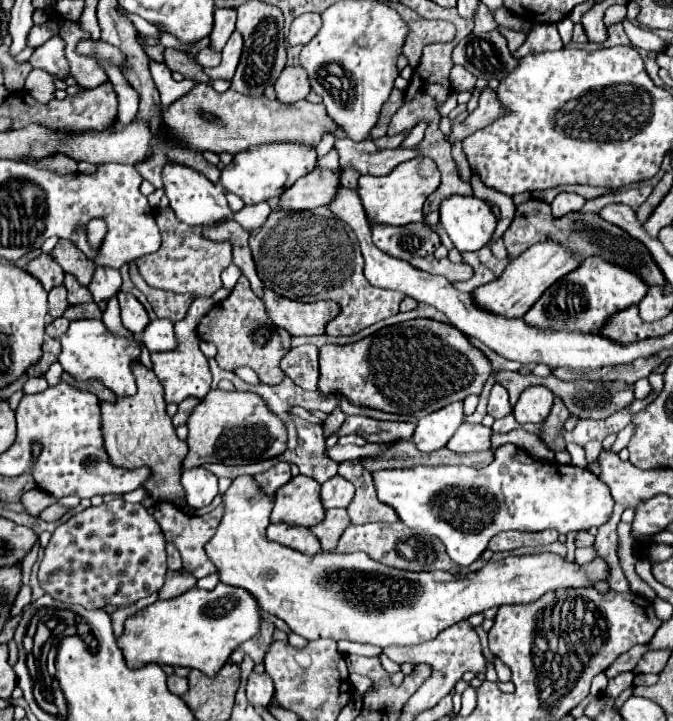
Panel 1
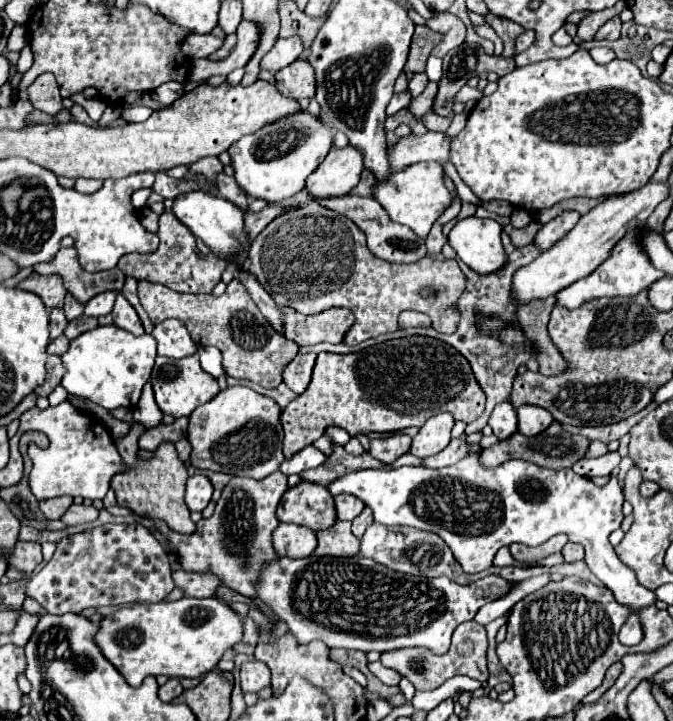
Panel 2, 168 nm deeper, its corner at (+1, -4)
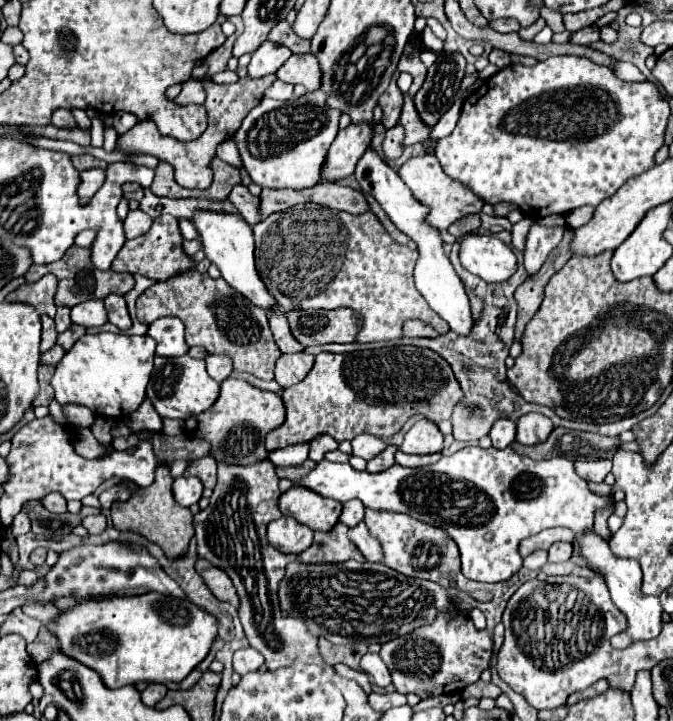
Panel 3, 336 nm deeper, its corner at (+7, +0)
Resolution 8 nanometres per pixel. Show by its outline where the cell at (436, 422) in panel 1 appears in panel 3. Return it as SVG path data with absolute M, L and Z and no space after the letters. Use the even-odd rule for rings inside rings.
M421 419L405 433L403 445L399 449L409 455L441 453L443 451L443 435L433 421Z

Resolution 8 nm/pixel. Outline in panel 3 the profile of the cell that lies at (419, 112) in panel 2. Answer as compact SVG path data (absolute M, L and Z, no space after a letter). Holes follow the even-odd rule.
M409 43L409 45L405 47L405 51L403 51L403 57L401 57L401 61L399 61L399 71L407 71L407 73L413 75L413 85L411 85L411 89L409 89L409 95L413 97L413 95L419 91L419 87L423 85L427 69L425 69L425 65L423 65L421 59L419 59L419 51L413 49L411 43Z

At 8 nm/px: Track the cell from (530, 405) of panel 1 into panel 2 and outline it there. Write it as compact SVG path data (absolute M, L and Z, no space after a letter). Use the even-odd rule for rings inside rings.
M537 405L517 407L517 417L519 417L519 433L523 433L527 437L533 437L533 435L541 433L553 421L551 413L547 413L545 409L539 409Z

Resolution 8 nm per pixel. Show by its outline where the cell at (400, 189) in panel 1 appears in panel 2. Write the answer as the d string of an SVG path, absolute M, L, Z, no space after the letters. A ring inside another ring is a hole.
M415 163L399 173L393 173L387 181L377 181L373 197L383 205L395 223L411 227L419 237L429 235L433 223L451 203L451 193L443 185L443 169L439 163Z

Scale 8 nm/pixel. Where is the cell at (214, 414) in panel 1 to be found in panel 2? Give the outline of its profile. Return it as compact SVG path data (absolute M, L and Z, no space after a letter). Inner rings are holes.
M227 387L217 393L211 401L195 409L189 417L187 439L191 443L189 465L197 469L221 471L239 477L263 479L269 473L275 473L283 457L283 427L279 421L279 405L249 387Z

